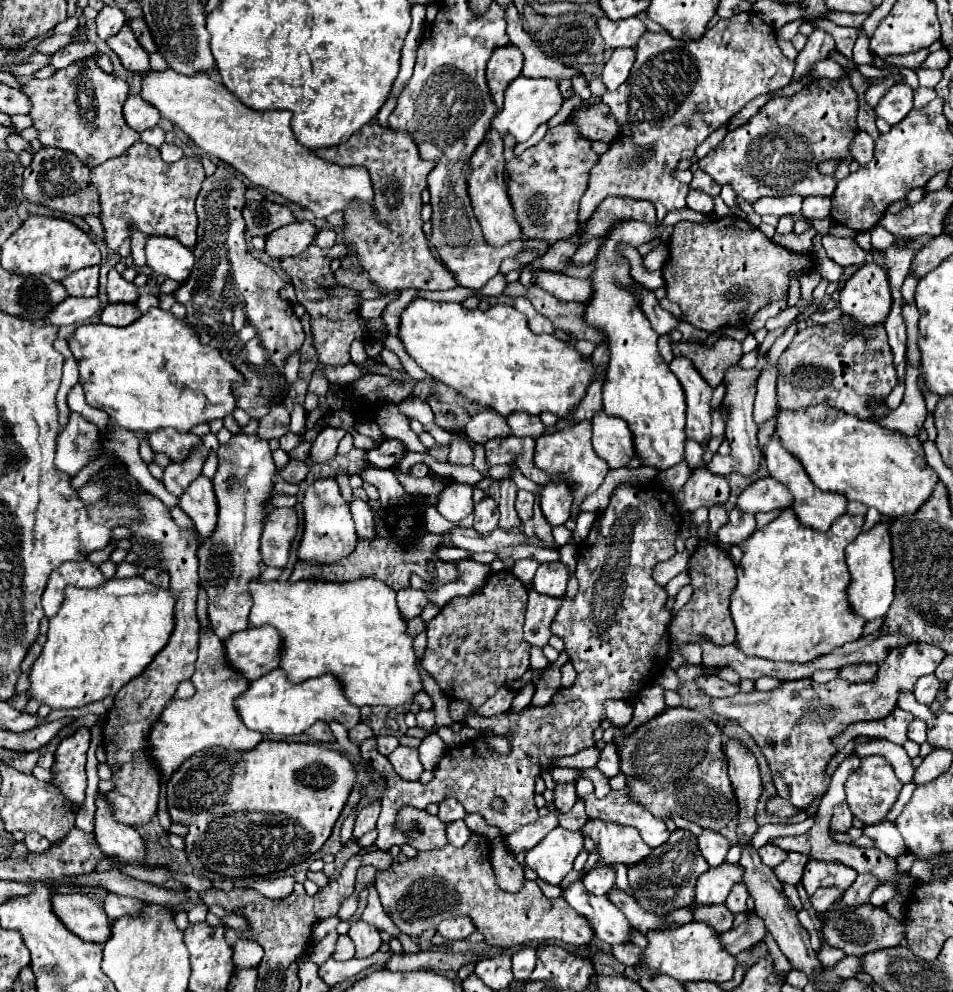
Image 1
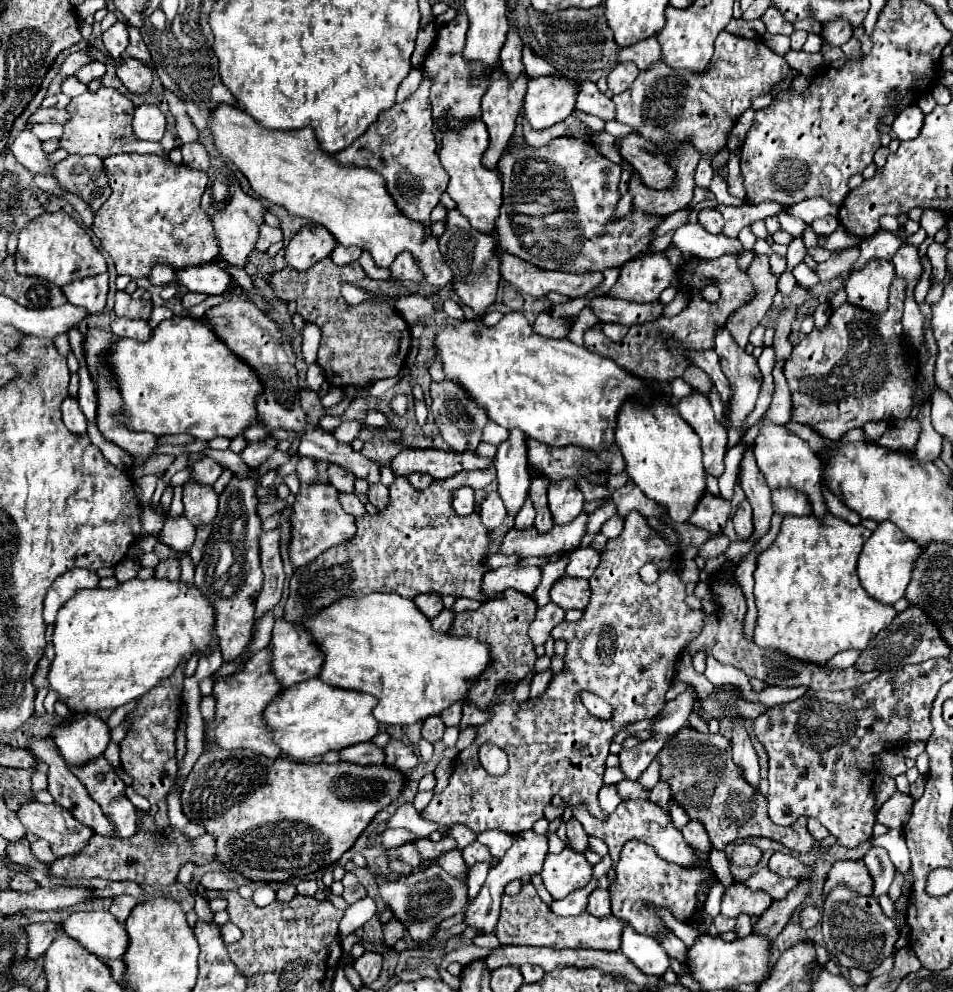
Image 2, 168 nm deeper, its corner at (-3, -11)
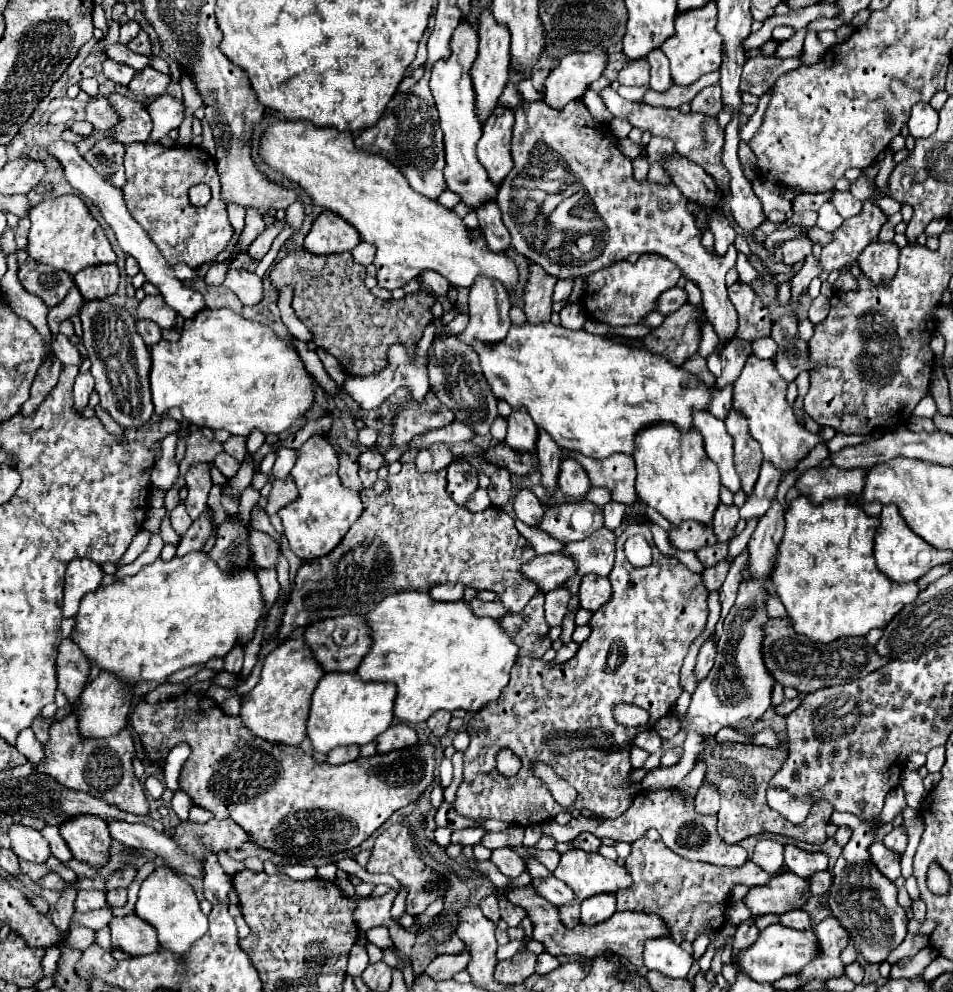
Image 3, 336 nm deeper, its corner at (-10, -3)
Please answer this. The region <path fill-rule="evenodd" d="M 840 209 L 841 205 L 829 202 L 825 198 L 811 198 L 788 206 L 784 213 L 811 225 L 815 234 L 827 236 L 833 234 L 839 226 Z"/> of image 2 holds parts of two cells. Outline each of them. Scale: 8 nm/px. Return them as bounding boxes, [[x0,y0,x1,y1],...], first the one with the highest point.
[[784,198,841,225],[810,217,839,236]]

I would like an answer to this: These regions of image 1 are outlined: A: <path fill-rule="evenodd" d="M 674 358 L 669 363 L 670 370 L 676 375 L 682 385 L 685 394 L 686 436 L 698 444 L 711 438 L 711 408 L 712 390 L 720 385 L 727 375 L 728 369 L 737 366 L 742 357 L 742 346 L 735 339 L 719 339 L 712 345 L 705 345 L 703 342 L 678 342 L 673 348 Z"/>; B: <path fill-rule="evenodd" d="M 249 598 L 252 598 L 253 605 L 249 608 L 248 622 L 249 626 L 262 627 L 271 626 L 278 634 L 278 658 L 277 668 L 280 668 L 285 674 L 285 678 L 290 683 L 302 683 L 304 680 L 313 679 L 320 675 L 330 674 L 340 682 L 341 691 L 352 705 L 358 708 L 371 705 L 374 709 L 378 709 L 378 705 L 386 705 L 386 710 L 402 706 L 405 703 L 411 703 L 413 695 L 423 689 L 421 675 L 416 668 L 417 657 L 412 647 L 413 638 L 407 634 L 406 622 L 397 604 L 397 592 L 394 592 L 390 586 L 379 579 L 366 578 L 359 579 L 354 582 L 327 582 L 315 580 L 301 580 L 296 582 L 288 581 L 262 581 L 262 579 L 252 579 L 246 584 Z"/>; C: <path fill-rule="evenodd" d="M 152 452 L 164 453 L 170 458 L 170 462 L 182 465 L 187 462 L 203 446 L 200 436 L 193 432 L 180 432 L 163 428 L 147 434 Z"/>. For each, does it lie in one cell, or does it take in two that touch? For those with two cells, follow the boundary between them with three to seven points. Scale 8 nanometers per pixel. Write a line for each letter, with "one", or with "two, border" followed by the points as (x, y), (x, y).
A: two, border (675, 356), (685, 356), (694, 365), (701, 377), (713, 387)
B: one
C: one

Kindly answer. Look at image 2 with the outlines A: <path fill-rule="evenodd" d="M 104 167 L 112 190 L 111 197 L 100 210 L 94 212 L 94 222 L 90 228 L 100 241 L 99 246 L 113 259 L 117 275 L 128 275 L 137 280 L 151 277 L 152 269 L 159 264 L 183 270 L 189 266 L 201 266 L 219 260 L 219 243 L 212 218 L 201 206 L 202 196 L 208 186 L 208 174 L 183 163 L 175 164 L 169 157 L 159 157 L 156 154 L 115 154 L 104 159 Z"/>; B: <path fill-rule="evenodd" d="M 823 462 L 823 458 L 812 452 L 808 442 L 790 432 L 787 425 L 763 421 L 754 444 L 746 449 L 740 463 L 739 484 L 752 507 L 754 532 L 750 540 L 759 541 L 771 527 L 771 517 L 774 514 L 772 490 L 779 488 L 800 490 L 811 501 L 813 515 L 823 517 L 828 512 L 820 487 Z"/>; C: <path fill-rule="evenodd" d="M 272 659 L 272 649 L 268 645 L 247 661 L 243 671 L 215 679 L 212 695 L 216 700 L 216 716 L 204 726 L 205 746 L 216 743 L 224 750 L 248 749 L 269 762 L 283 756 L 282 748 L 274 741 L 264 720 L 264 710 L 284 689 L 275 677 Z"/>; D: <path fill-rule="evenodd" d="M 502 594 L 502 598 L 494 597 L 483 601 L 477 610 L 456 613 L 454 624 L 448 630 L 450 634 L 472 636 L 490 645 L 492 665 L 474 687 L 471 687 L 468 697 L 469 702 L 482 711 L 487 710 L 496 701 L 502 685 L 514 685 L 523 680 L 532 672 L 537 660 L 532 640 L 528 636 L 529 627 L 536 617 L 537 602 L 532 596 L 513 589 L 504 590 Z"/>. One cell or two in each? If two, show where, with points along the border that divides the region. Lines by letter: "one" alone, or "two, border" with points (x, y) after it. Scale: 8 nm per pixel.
A: one
B: two, border (752, 447), (756, 466), (771, 490)
C: one
D: one

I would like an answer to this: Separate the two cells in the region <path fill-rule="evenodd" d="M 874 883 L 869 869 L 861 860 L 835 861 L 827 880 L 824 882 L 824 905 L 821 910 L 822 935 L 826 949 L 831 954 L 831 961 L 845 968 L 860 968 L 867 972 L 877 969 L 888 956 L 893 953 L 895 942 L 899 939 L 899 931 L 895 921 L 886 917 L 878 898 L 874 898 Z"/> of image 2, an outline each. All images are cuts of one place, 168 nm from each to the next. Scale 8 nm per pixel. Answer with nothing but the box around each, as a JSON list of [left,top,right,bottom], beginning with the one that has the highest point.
[[823,859,874,896],[821,883,900,972]]

